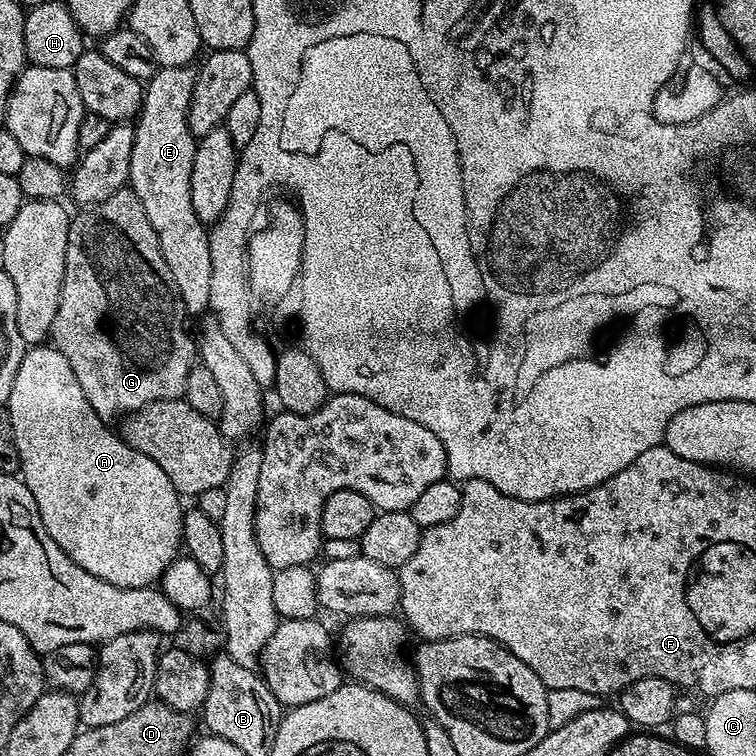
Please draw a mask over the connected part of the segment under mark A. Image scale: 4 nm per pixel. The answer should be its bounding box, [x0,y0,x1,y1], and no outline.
[6,346,185,588]

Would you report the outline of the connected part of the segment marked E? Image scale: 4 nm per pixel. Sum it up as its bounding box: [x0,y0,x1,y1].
[128,66,212,317]

